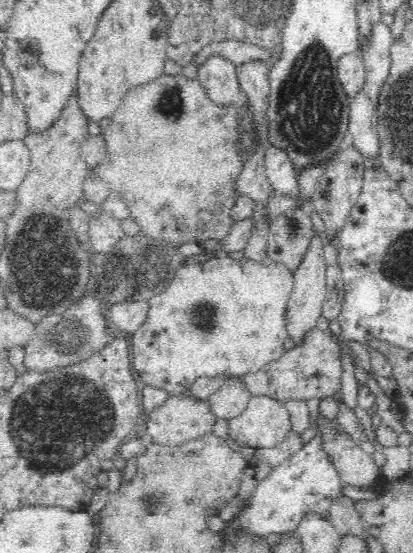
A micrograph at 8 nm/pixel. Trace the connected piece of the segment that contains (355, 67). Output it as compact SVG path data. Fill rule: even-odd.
M355 52L346 53L336 60L336 76L344 95L352 98L362 90L366 78L365 65Z

